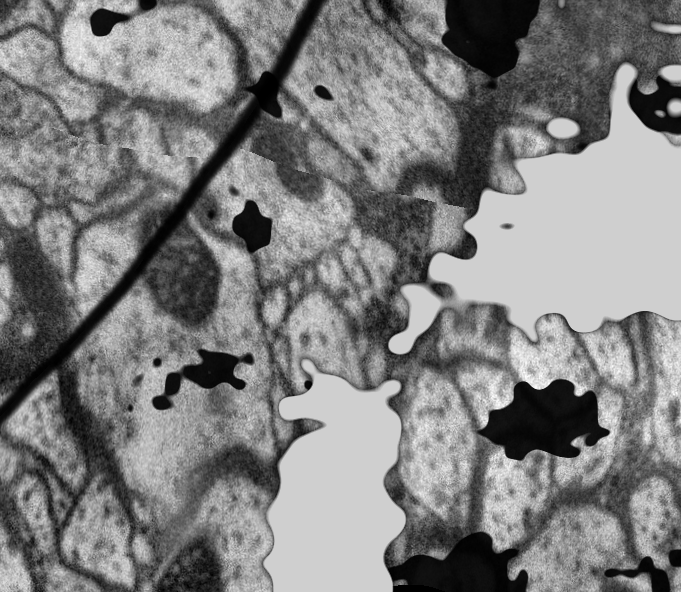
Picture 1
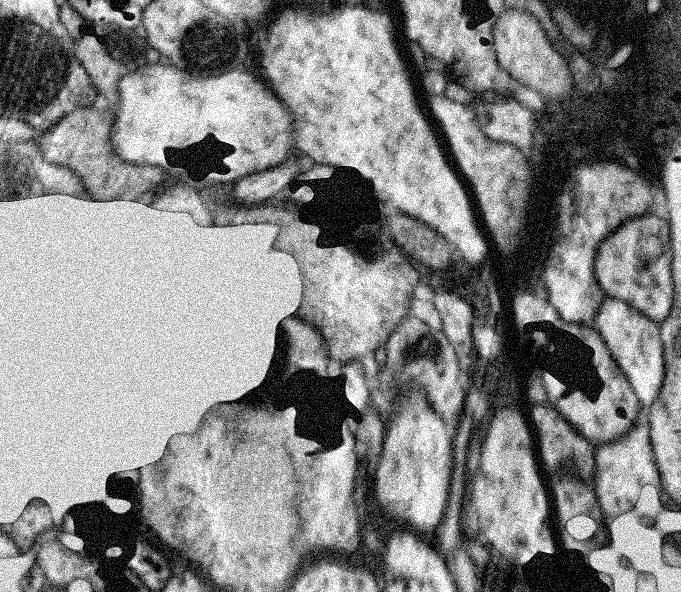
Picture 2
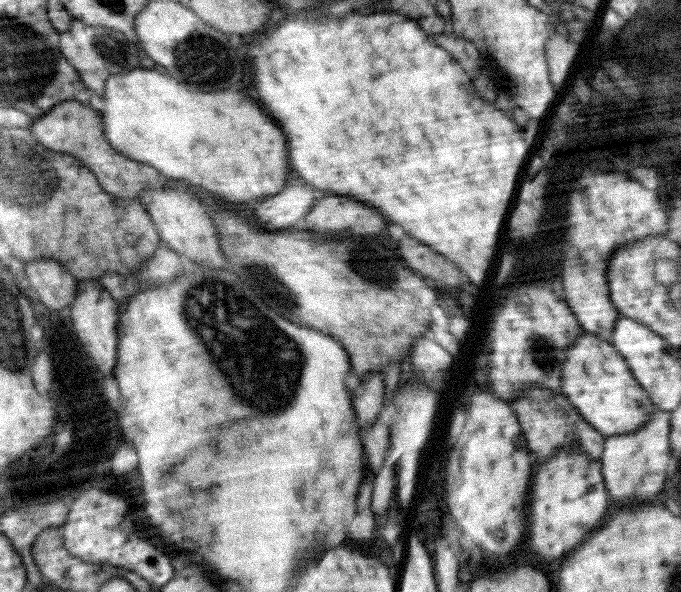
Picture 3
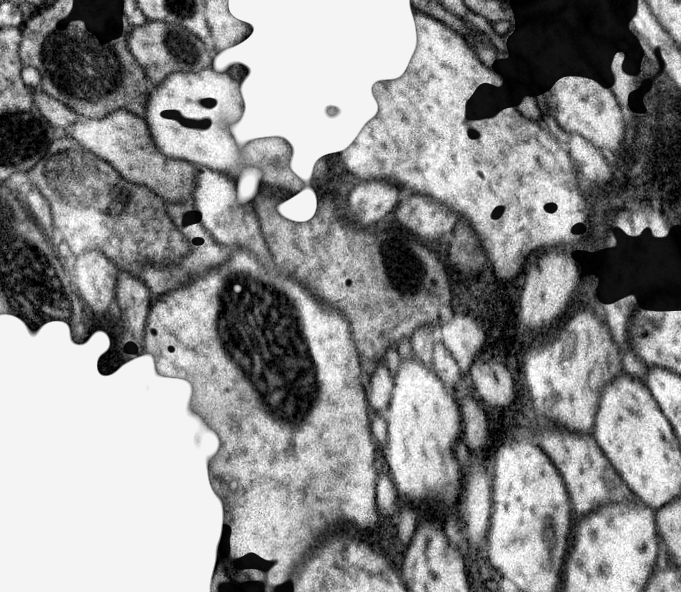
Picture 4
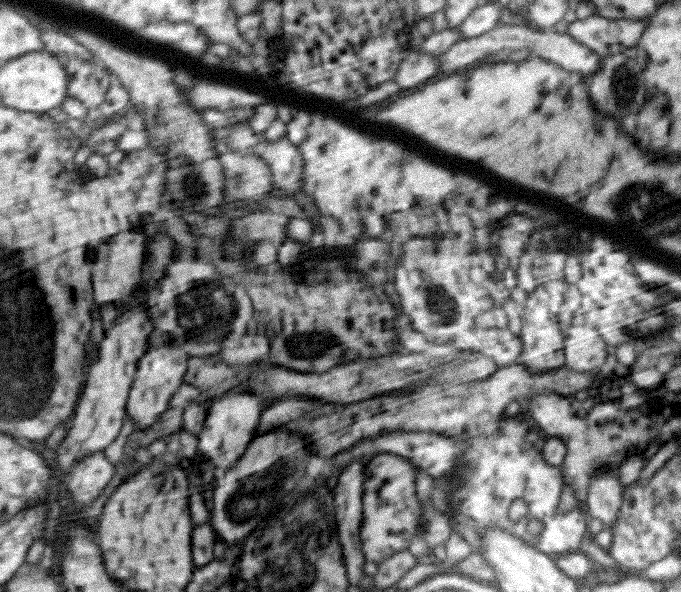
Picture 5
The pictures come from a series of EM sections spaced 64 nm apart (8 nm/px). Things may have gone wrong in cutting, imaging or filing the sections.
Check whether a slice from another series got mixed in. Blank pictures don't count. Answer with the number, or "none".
5

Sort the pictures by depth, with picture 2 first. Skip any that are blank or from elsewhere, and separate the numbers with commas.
2, 3, 1, 4

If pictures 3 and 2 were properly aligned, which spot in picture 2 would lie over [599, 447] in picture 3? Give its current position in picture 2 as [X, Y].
[586, 458]

